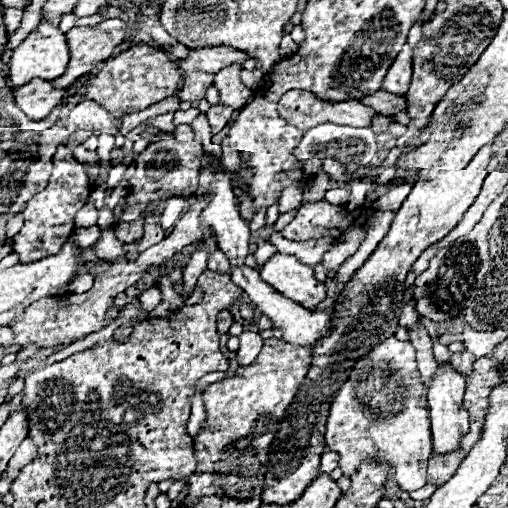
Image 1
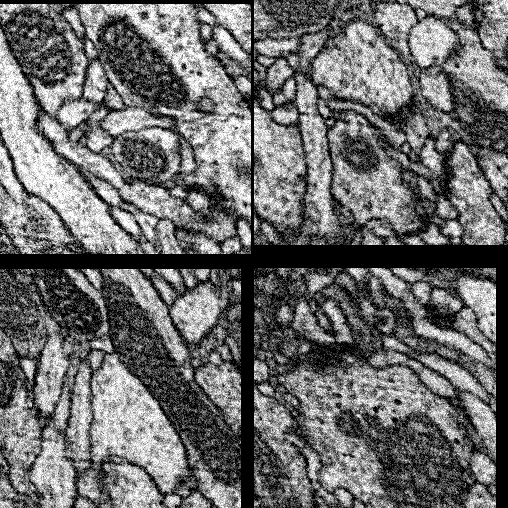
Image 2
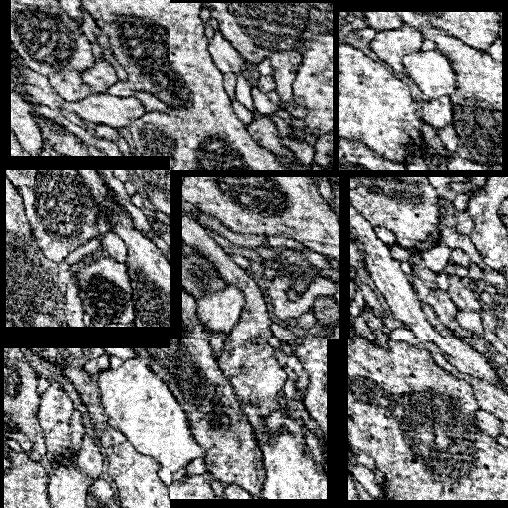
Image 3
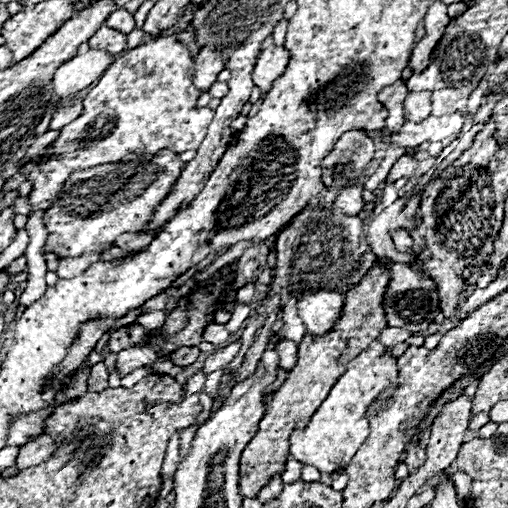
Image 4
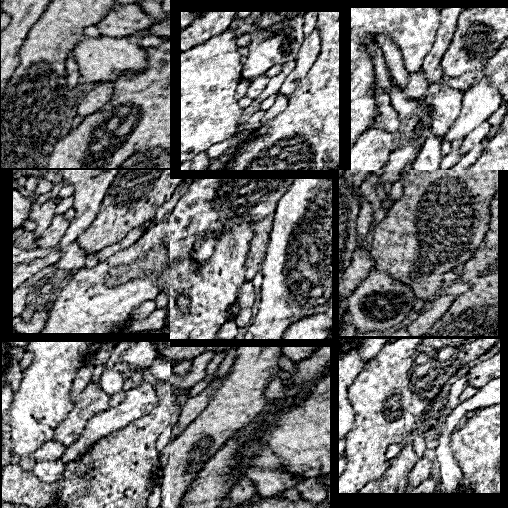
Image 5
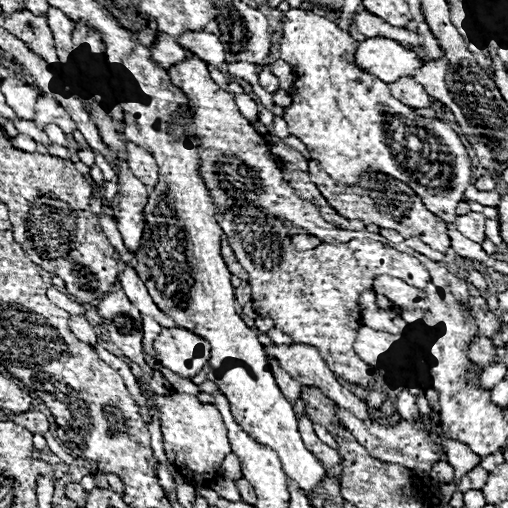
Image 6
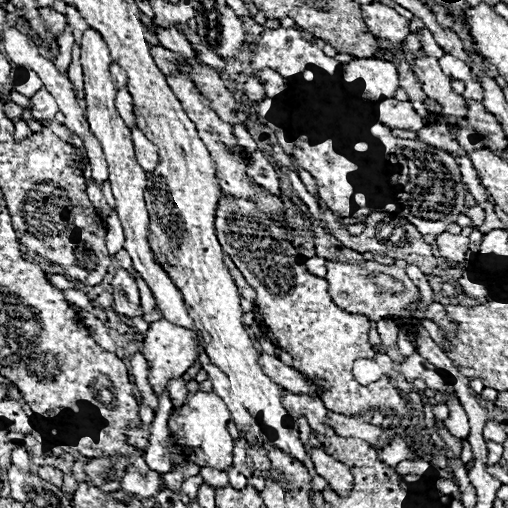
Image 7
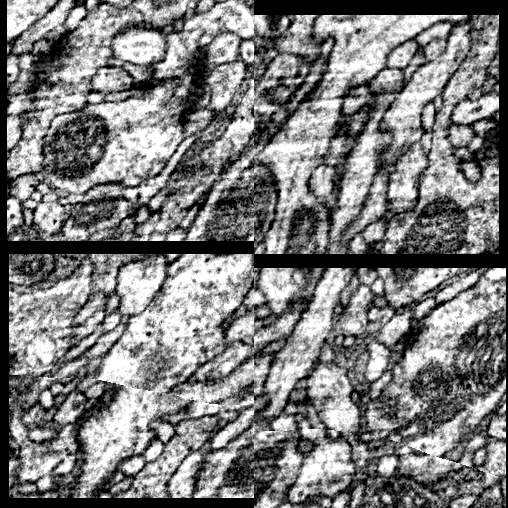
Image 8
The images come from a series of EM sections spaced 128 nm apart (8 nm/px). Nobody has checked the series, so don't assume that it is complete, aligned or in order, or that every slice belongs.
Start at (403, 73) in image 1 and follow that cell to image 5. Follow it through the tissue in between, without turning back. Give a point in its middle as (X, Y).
(445, 105)

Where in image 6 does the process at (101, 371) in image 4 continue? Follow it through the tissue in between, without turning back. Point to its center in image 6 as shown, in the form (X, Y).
(405, 403)

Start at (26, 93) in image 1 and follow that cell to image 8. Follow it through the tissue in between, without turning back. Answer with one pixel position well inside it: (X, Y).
(110, 80)

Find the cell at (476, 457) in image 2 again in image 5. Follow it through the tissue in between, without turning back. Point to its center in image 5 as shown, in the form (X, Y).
(140, 401)

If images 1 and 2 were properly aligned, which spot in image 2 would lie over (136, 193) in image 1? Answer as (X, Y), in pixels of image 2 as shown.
(387, 184)

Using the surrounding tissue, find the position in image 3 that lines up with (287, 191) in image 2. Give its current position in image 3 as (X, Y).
(293, 204)

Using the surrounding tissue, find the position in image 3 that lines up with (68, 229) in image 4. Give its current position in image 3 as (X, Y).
(423, 226)

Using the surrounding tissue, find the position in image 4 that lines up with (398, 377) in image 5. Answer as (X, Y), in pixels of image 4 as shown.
(411, 394)

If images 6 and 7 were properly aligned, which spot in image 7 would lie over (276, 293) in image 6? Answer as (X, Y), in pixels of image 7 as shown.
(289, 319)

